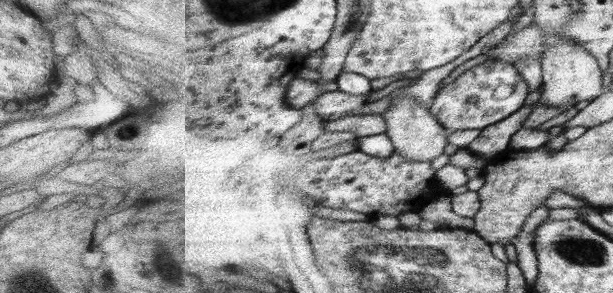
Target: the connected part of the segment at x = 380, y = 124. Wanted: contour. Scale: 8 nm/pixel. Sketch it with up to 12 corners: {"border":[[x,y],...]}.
{"border":[[383,114],[351,115],[326,123],[326,132],[359,138],[387,136]]}

